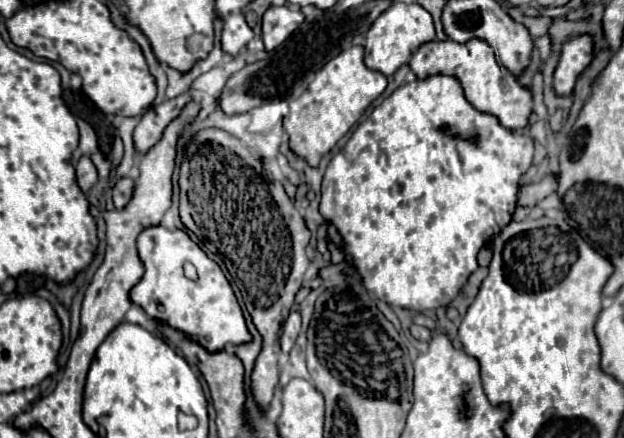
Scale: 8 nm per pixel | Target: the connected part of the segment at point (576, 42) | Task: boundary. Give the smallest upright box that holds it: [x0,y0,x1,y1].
[553,35,593,95]

